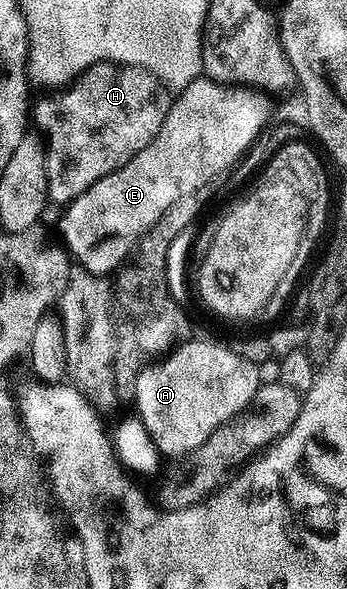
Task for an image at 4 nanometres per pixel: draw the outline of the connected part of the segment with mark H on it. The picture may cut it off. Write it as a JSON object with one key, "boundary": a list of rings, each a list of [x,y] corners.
{"boundary":[[[96,64],[77,77],[60,95],[46,96],[49,96],[46,100],[41,100],[38,104],[36,101],[32,105],[31,116],[32,119],[37,119],[38,126],[42,128],[40,131],[47,141],[45,165],[49,200],[61,204],[60,206],[68,205],[70,200],[79,198],[79,194],[95,186],[99,178],[107,178],[107,174],[131,162],[131,158],[135,158],[135,154],[139,154],[139,150],[143,150],[143,146],[147,146],[155,138],[155,134],[159,134],[159,126],[163,126],[171,103],[170,89],[147,70],[130,64]]]}

